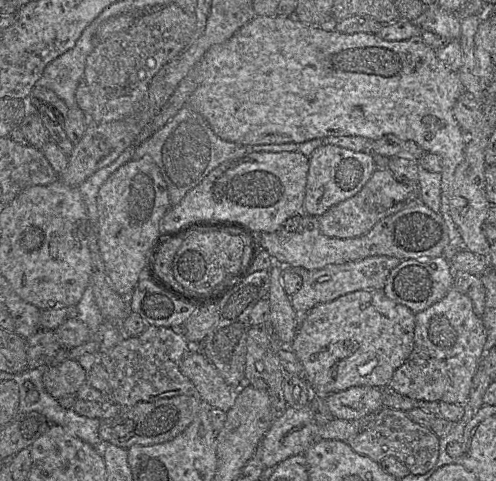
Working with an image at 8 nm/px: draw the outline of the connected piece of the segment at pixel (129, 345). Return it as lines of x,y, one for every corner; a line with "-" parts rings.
150,325
138,336
125,336
114,348
99,355
105,367
113,391
113,402
133,406
138,402
153,402
178,395
197,396
192,381
180,371
180,363
193,346
186,340
180,328

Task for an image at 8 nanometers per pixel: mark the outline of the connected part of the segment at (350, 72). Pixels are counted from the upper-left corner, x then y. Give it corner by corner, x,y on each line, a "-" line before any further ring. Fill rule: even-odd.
255,16
243,25
231,38
221,44
210,47
199,61
199,84
190,95
187,103
208,122
213,132
223,140
244,146
263,144
300,144
313,139
323,139
330,136
361,136
375,141
384,135
393,134
401,140
412,140
426,153
437,154
442,158
443,170
441,172
441,206
439,213
448,230
449,243
445,247
443,257
451,260
452,257
464,247
459,229
449,212
449,189
454,179
458,165
464,160
466,134
463,132
453,115
453,107
463,94
464,88
458,72
451,71
437,57
436,50
426,45
421,39
402,41
387,41
372,33
340,33
333,27
310,25
303,23
295,17

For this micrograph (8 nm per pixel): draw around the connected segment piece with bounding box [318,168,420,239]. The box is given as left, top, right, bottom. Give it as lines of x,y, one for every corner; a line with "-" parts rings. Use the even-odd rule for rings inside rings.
377,168
364,187
354,196
332,206
318,216
321,232
333,238
355,238
369,232
379,221
419,200
419,184
408,186
397,181
388,168

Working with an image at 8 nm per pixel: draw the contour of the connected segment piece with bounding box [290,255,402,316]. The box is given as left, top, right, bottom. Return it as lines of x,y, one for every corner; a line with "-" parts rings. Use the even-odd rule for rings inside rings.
379,255
358,261
331,264
316,270
292,268
302,277
303,284
295,294
290,296
291,304
296,313
303,316
316,305
331,302
347,293
357,290
383,290
390,272
401,261
396,257

